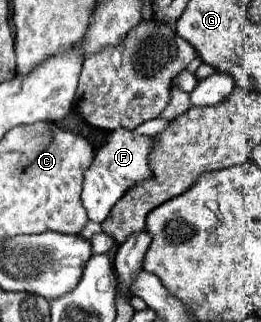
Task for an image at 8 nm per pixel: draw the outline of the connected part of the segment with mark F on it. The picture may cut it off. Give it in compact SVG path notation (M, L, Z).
M122 129L122 131L112 131L108 135L108 141L98 149L94 155L94 161L90 169L84 173L84 191L82 191L82 205L88 211L88 219L102 223L116 201L138 181L150 177L148 169L148 153L152 149L152 139L150 137L134 137L134 131Z

